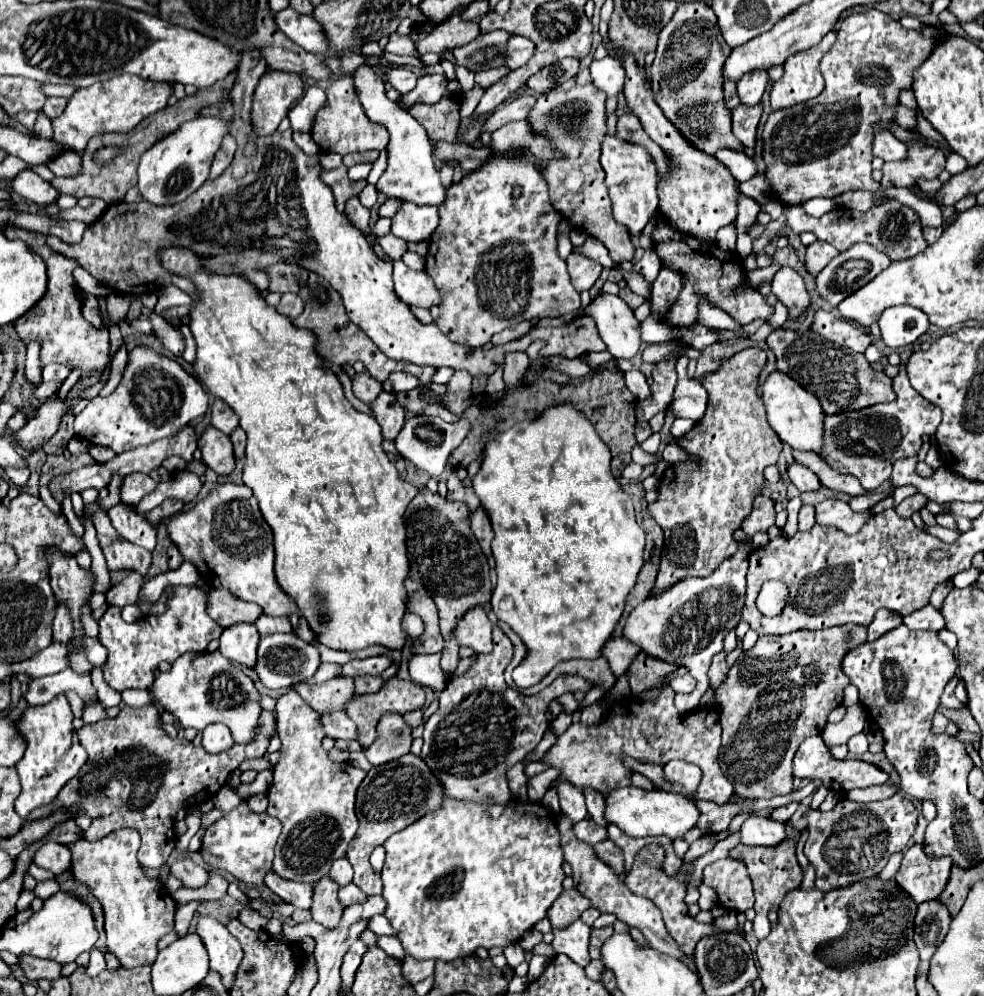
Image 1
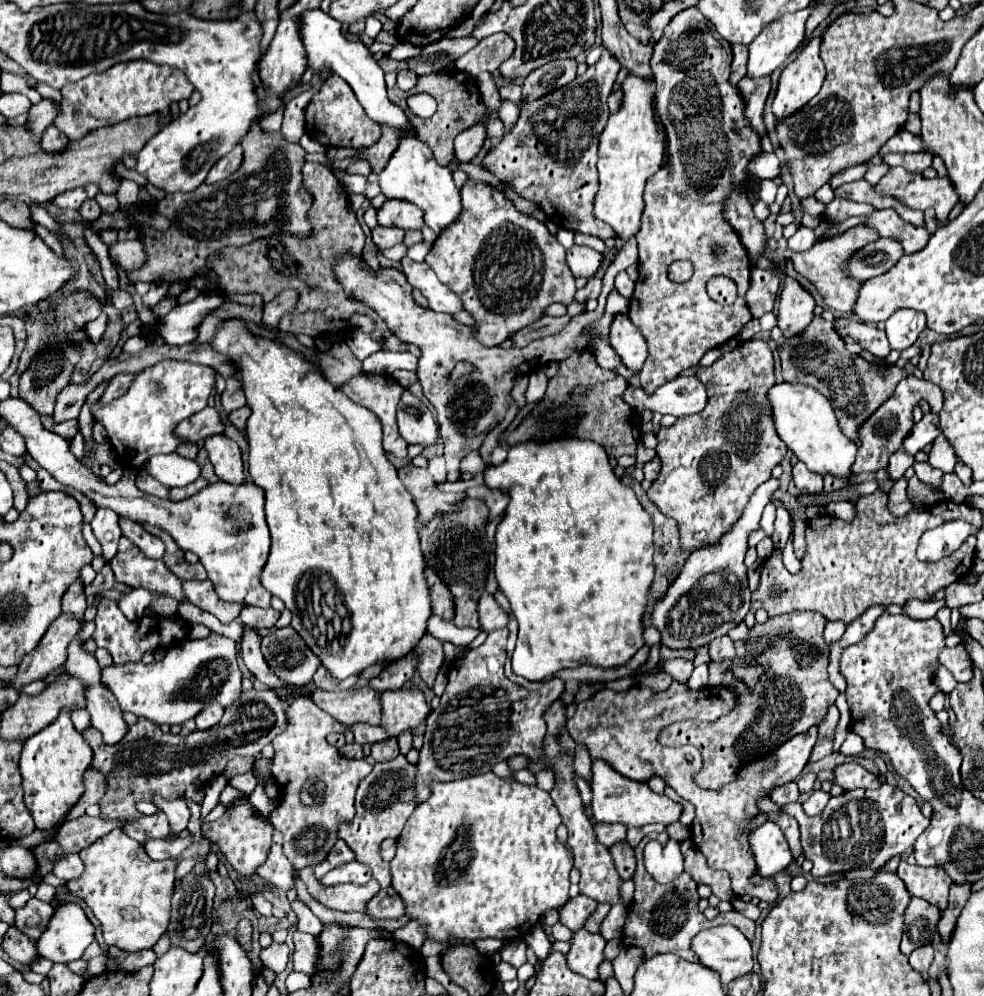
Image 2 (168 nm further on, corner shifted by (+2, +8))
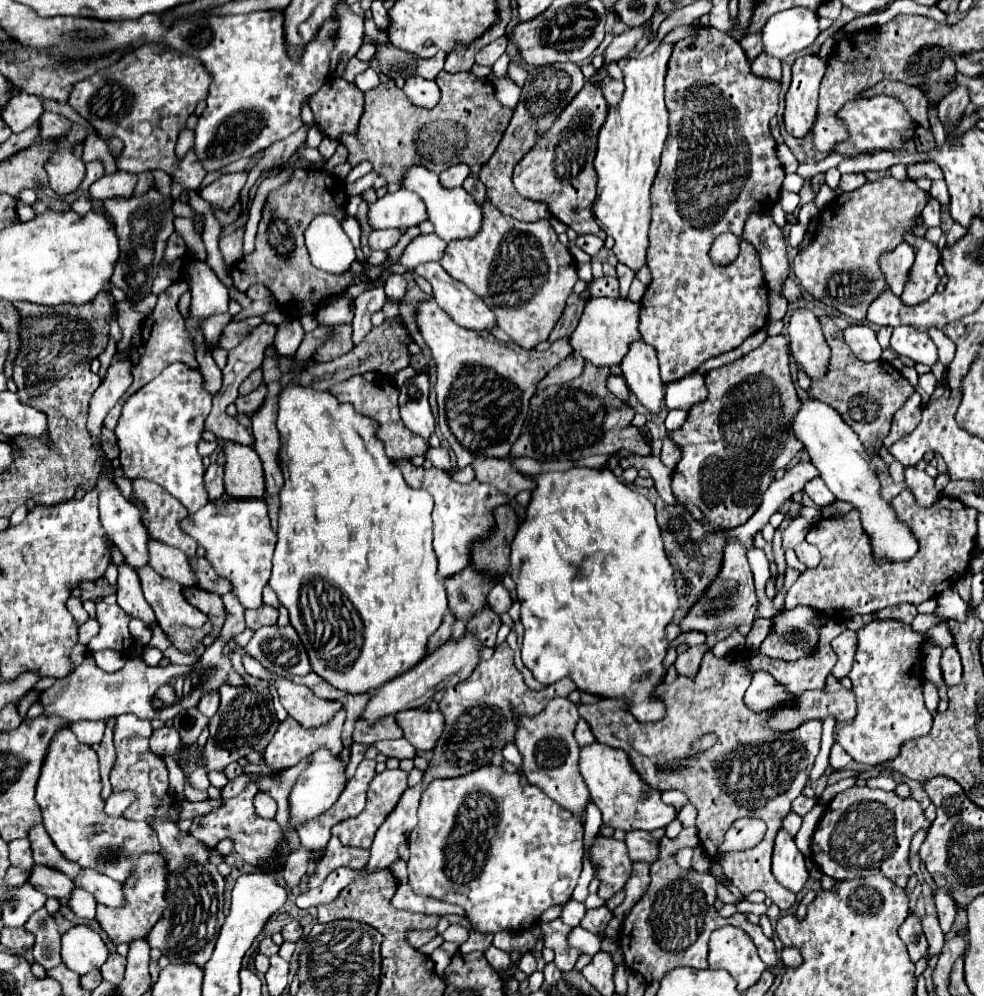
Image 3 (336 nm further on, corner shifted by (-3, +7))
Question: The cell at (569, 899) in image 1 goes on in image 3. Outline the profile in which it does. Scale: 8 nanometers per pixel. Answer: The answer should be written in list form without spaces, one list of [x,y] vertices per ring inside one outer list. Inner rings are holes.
[[[597,907],[597,909],[587,909],[585,917],[581,919],[581,927],[601,935],[609,923],[609,919],[613,917],[613,913],[607,907]]]

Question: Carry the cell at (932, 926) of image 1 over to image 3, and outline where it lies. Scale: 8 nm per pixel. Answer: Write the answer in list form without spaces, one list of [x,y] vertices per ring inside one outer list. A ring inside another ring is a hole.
[[[909,913],[909,917],[899,927],[899,937],[907,945],[909,957],[913,963],[919,961],[919,957],[923,957],[923,951],[927,951],[927,941],[925,941],[921,917],[917,913]]]

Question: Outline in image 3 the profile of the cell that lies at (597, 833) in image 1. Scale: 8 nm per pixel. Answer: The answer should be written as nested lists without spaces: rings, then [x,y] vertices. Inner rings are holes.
[[[627,831],[625,845],[627,845],[627,853],[629,853],[631,861],[651,863],[657,857],[659,841],[655,841],[647,831]]]

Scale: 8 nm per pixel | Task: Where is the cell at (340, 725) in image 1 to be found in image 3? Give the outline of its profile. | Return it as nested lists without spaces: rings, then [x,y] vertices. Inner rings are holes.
[[[385,739],[385,741],[373,743],[373,747],[375,747],[379,753],[383,753],[385,757],[405,759],[405,757],[415,757],[415,755],[417,755],[415,747],[413,747],[407,739]]]

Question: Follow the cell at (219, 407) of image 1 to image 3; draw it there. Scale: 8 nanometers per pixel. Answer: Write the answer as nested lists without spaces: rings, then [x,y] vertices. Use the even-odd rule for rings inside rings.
[[[261,369],[253,371],[253,373],[241,383],[241,387],[239,387],[239,395],[241,395],[241,397],[249,395],[251,391],[255,391],[255,389],[261,385],[261,381],[263,381],[263,373],[261,373]]]

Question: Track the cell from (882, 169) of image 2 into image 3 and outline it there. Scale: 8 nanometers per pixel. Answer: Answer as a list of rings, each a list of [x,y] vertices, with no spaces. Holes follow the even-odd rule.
[[[847,173],[847,175],[841,175],[841,187],[839,187],[839,193],[843,191],[855,191],[859,189],[861,185],[865,185],[869,179],[865,177],[865,173]]]

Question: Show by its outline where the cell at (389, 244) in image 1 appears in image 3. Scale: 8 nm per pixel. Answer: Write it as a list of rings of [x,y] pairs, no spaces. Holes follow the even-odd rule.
[[[381,229],[381,231],[371,231],[369,235],[369,245],[371,249],[381,249],[381,251],[387,251],[391,249],[401,237],[401,231],[399,229]]]

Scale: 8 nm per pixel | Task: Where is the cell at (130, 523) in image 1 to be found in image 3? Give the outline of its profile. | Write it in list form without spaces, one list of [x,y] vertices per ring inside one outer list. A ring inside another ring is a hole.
[[[149,539],[147,549],[149,549],[149,565],[159,575],[175,579],[185,587],[197,585],[195,575],[187,563],[187,555],[183,551],[171,547],[171,545],[165,545],[161,541],[155,541],[155,539]]]

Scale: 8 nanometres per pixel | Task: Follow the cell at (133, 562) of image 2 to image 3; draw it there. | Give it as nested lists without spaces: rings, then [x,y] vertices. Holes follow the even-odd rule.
[[[143,565],[139,569],[135,569],[141,581],[141,589],[145,595],[145,601],[151,605],[151,609],[157,615],[159,627],[171,637],[173,645],[181,651],[191,651],[197,643],[201,643],[201,639],[211,633],[211,623],[209,617],[205,613],[201,613],[199,609],[195,609],[185,597],[183,597],[183,585],[173,581],[173,579],[165,579],[159,573],[155,573],[155,569],[151,565]]]

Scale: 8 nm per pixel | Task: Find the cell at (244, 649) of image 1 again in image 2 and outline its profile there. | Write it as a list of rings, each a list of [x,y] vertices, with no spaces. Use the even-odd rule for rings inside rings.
[[[246,630],[244,632],[244,638],[242,638],[242,644],[240,644],[240,654],[244,658],[244,664],[246,668],[262,682],[266,684],[270,690],[278,692],[278,696],[282,696],[282,700],[290,698],[292,694],[300,692],[302,686],[294,686],[294,684],[286,684],[282,682],[282,678],[274,676],[274,672],[270,670],[270,666],[266,664],[262,652],[260,652],[260,636],[252,630]]]

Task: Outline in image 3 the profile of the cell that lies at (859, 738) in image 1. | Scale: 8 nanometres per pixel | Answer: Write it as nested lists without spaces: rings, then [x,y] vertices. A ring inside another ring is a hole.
[[[837,743],[831,747],[831,755],[829,755],[829,765],[837,771],[837,769],[843,769],[847,763],[851,761],[851,755],[845,751],[845,749],[841,749]]]

